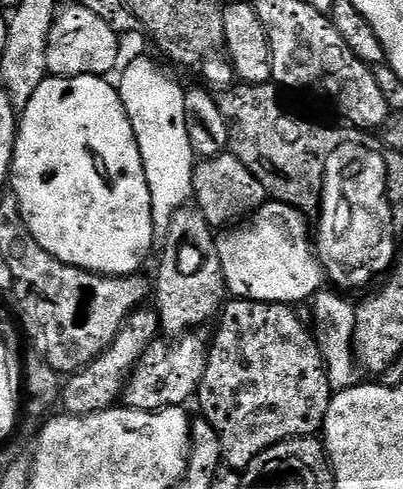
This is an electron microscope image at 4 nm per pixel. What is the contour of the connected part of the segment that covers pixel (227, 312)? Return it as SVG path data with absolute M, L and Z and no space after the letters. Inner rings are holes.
M239 298L226 301L219 315L219 321L216 323L216 325L218 324L217 335L211 338L209 342L207 372L203 372L203 380L196 392L195 402L201 405L201 410L199 410L200 417L206 418L211 424L211 428L215 428L215 432L219 432L221 461L228 469L243 472L263 451L270 450L275 444L285 442L288 438L303 438L316 435L325 425L325 417L327 416L327 408L331 397L327 372L325 371L325 361L317 347L314 331L306 323L305 327L301 323L300 316L293 310L296 309L284 302L253 302L249 298Z

